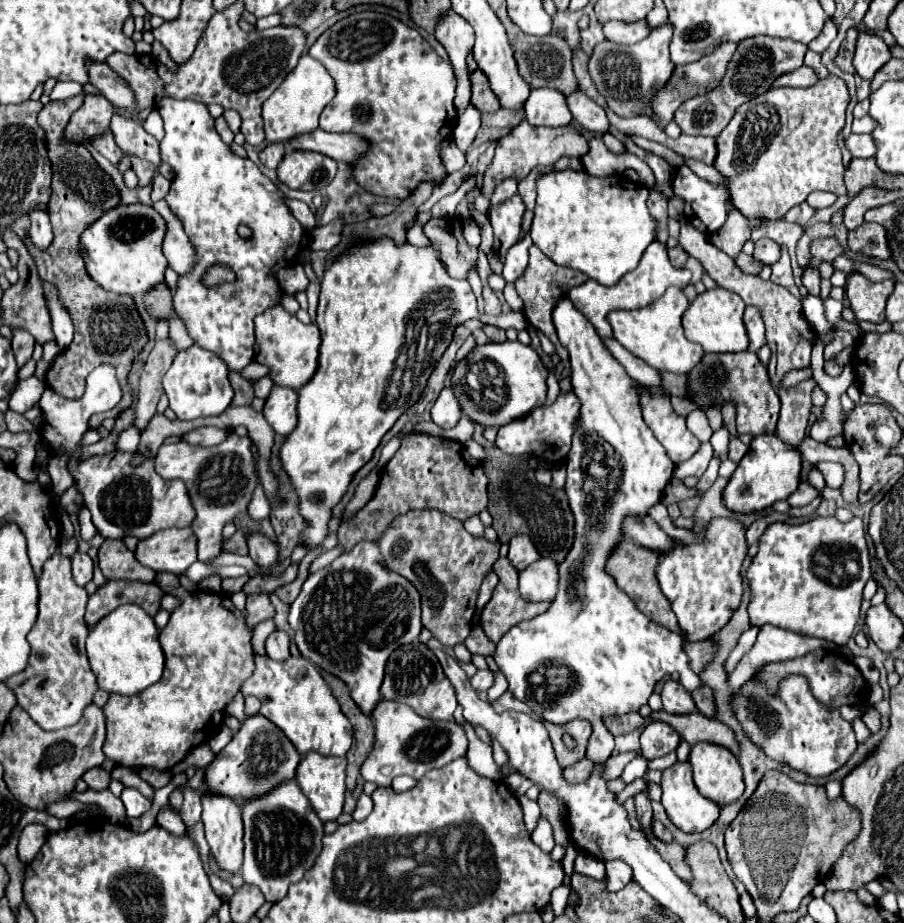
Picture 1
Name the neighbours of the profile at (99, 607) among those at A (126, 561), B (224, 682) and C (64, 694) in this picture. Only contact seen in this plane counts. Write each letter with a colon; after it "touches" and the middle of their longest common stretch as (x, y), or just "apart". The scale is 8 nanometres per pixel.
A: touches (131, 580)
B: touches (159, 587)
C: touches (84, 614)

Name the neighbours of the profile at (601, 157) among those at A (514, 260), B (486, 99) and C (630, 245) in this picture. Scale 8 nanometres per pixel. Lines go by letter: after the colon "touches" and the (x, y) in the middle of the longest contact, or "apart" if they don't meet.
A: apart
B: apart
C: touches (600, 176)

